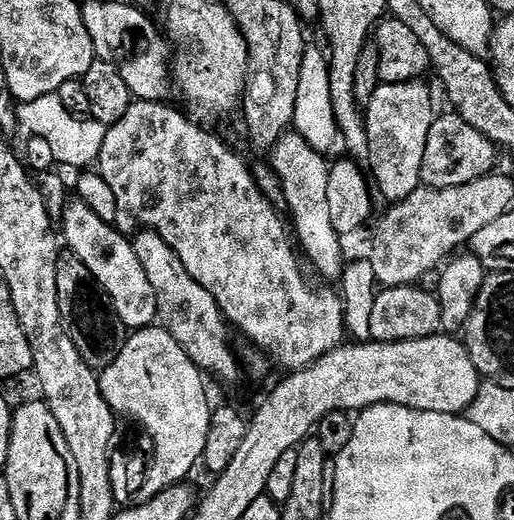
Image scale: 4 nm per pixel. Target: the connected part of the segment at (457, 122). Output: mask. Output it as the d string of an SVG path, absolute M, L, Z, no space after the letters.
M439 115L432 130L428 130L428 146L424 146L422 184L428 188L451 188L476 182L476 178L489 176L495 171L498 153L496 145L460 115Z

